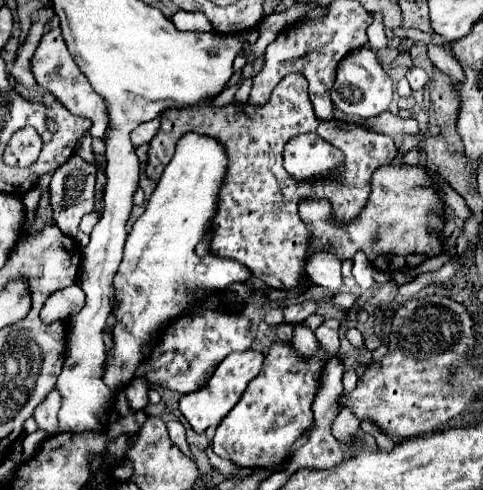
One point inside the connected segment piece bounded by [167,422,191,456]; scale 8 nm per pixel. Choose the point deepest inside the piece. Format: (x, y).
(176, 431)

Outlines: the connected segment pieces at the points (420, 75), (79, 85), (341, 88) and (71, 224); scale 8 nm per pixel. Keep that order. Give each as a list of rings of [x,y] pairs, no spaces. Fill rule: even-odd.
[[[411,68],[405,78],[407,78],[407,82],[411,84],[411,90],[421,90],[421,88],[425,88],[425,84],[429,82],[427,72],[421,70],[421,68]]]
[[[55,28],[55,30],[49,30],[43,34],[43,38],[35,50],[31,68],[33,68],[37,84],[43,86],[45,90],[49,90],[51,94],[55,94],[57,100],[63,102],[69,112],[89,118],[92,121],[91,138],[103,140],[105,128],[107,128],[107,110],[105,110],[103,98],[97,96],[97,92],[89,84],[89,80],[83,76],[83,72],[79,72],[79,66],[75,64],[75,60],[71,60],[71,54],[61,36],[61,28]]]
[[[359,48],[341,60],[337,68],[337,80],[331,92],[331,100],[339,106],[339,110],[361,118],[379,116],[389,108],[391,96],[393,96],[393,82],[389,74],[381,68],[377,54],[371,48]]]
[[[73,154],[63,166],[59,166],[53,172],[51,178],[51,206],[55,212],[55,224],[59,230],[71,238],[77,236],[79,232],[79,222],[85,214],[93,212],[93,194],[95,194],[95,174],[97,168],[83,160],[79,154]]]

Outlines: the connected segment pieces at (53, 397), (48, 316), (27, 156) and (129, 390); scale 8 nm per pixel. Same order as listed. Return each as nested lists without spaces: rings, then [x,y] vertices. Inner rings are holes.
[[[53,390],[33,412],[33,420],[37,422],[37,428],[43,430],[47,438],[53,434],[59,434],[59,426],[57,426],[59,408],[61,408],[61,396],[57,390]]]
[[[73,284],[47,298],[47,302],[41,310],[41,320],[45,324],[53,324],[53,320],[67,322],[71,316],[75,316],[83,308],[83,304],[85,304],[85,296],[81,292],[81,287]]]
[[[25,126],[17,130],[5,152],[3,152],[3,162],[9,166],[31,166],[41,152],[41,136],[35,132],[35,128]]]
[[[135,380],[131,382],[127,388],[125,388],[125,398],[129,402],[129,408],[131,410],[143,410],[147,406],[147,392],[149,392],[149,386],[145,384],[145,380]]]

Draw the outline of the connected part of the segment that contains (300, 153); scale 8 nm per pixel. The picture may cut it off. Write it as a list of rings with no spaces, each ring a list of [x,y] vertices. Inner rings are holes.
[[[301,134],[285,146],[285,170],[295,180],[329,176],[339,166],[343,166],[343,152],[317,134]]]

